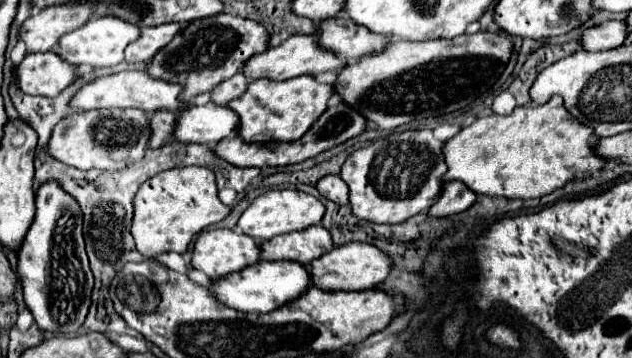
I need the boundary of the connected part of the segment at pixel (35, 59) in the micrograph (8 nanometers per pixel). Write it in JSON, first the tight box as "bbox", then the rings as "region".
{"bbox":[17,52,81,96],"region":[[[37,52],[27,54],[25,60],[17,66],[19,88],[25,94],[39,96],[57,96],[69,84],[81,78],[81,72],[75,64],[69,64],[55,52]]]}

